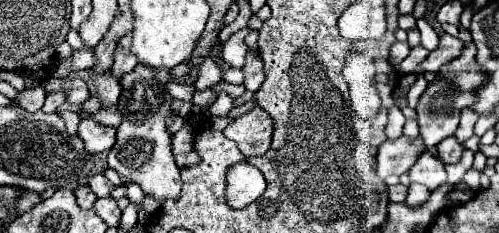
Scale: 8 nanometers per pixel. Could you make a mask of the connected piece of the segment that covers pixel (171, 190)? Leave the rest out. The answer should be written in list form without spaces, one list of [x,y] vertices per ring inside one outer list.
[[[137,64],[129,74],[123,74],[121,84],[119,110],[123,114],[123,122],[117,128],[117,142],[107,154],[107,164],[123,180],[139,184],[143,194],[149,198],[161,202],[179,200],[183,182],[171,154],[171,134],[165,124],[165,116],[171,114],[171,96],[165,92],[165,86],[155,80],[153,70],[145,64]]]

